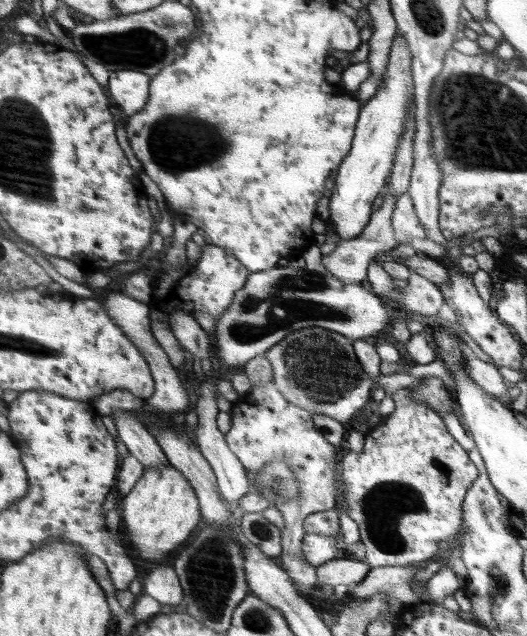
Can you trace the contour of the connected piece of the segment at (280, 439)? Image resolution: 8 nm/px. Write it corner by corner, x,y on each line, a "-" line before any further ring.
273,381
260,383
245,396
239,396
232,402
232,409
232,422
229,431
224,433
224,438
242,465
247,470
258,472
271,460
285,460
298,479
300,493
294,499
283,499
274,495
275,507
282,514
284,521
283,554
278,559
281,560
281,567
285,573
293,579
293,586
301,593
307,594
314,590
317,584
317,570
304,555
304,537
307,535
304,521
313,513
335,508
335,497
338,497
337,467
334,467
337,464
335,447
313,426
313,413
289,402

